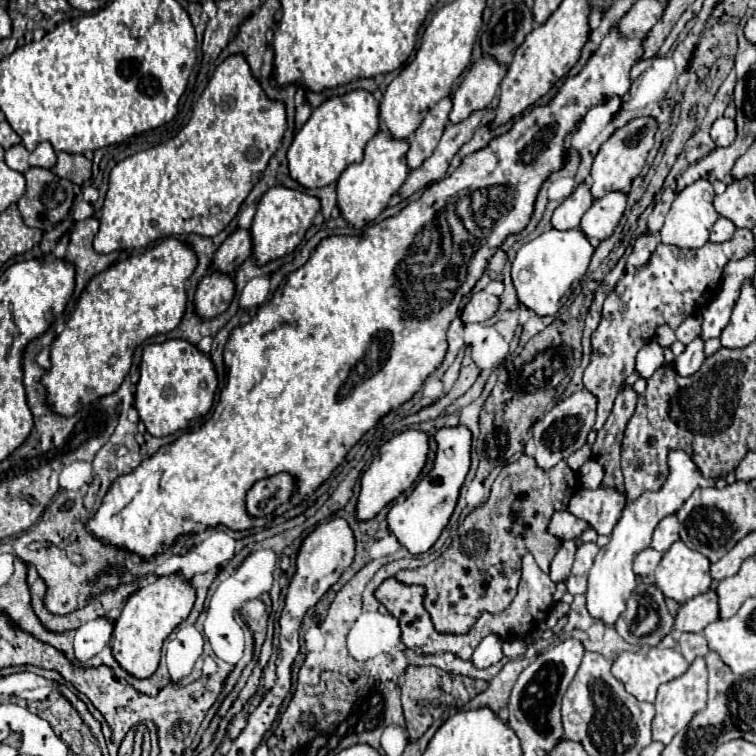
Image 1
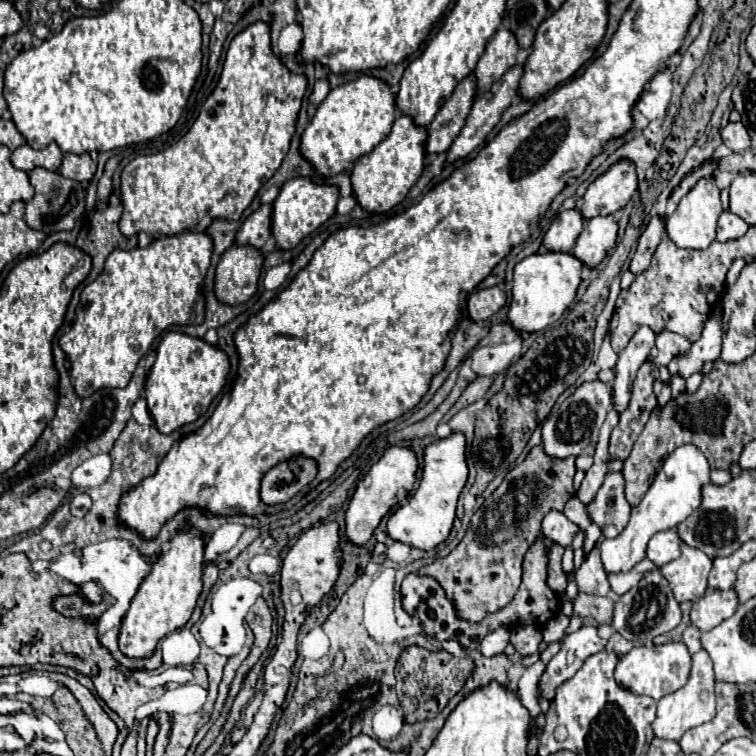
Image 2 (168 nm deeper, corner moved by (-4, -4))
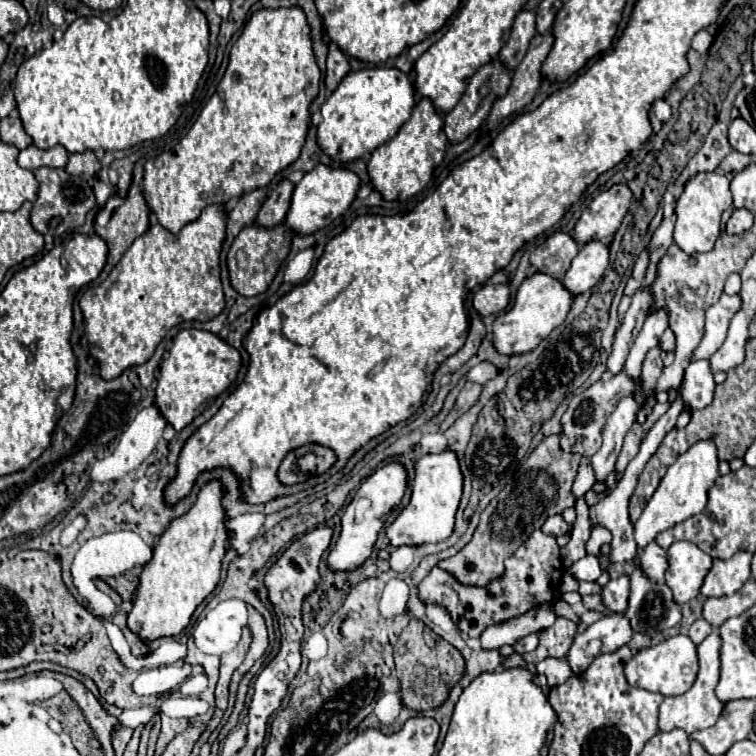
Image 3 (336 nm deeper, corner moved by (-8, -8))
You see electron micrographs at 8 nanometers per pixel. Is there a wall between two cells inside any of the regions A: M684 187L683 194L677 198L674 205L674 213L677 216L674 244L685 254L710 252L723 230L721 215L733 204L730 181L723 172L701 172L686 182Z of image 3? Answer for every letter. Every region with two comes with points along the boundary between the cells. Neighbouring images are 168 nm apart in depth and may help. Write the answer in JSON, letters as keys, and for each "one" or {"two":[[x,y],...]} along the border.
{"A":"one"}

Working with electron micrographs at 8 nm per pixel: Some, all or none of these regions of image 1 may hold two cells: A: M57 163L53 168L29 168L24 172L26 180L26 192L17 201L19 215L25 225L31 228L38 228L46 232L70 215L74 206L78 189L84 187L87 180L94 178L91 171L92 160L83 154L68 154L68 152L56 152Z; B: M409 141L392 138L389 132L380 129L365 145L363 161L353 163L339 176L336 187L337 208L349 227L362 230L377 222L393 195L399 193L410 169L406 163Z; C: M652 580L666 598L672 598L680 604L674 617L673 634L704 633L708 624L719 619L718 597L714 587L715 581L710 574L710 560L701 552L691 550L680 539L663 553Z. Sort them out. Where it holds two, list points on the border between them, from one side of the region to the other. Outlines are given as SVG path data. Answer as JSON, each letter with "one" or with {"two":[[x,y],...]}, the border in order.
{"A":{"two":[[49,169],[59,177],[68,179],[77,189]]},"B":"one","C":{"two":[[714,587],[687,599],[680,605]]}}

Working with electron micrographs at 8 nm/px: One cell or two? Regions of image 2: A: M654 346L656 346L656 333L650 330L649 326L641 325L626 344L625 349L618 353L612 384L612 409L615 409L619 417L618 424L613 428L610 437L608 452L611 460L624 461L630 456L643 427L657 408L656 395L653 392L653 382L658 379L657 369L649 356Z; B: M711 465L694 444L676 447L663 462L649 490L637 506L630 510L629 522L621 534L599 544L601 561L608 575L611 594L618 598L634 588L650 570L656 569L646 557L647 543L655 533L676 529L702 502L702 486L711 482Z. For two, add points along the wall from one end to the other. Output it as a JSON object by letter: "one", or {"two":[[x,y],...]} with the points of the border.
{"A":{"two":[[650,358],[636,371],[636,376],[632,381],[630,389],[628,404],[619,415]]},"B":{"two":[[646,557],[630,569],[607,574]]}}

